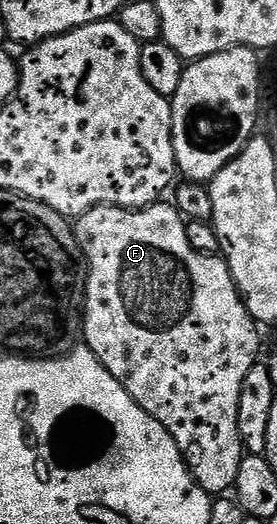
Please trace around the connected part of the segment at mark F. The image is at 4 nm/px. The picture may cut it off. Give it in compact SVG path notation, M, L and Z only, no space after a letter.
M160 201L149 207L138 209L94 207L86 211L84 215L78 216L74 223L75 239L79 242L84 257L87 258L82 342L94 353L97 361L101 361L101 365L105 365L105 369L109 369L109 373L123 386L125 393L129 393L129 397L133 397L133 401L137 405L141 405L141 409L145 409L145 413L149 413L149 417L153 417L157 421L161 421L161 425L165 425L169 437L173 437L177 449L183 454L183 460L187 462L187 468L191 470L191 476L197 481L197 485L201 489L205 489L207 494L212 497L219 497L230 492L237 481L237 469L241 469L241 461L245 454L241 433L237 429L237 405L241 401L241 384L249 374L249 369L253 369L253 365L260 358L260 328L257 326L255 318L247 311L243 298L239 296L237 285L227 267L227 260L219 255L197 253L197 249L193 249L193 245L189 245L187 223L183 216L167 201Z

